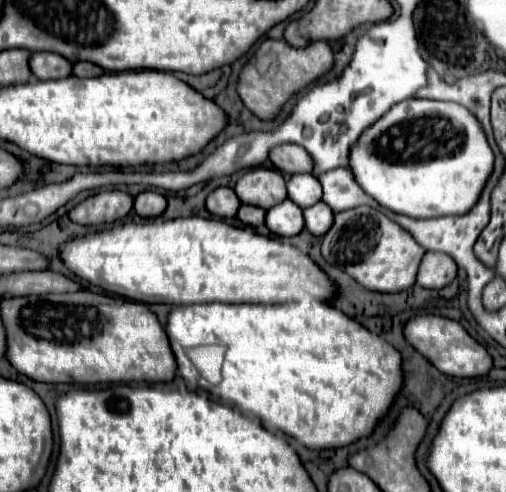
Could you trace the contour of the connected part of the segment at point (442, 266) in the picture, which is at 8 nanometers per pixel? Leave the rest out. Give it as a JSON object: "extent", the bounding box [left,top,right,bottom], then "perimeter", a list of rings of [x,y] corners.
{"extent":[415,251,457,289],"perimeter":[[[427,251],[425,257],[421,259],[415,283],[425,289],[441,289],[449,285],[455,279],[455,275],[457,275],[457,265],[449,255]]]}

